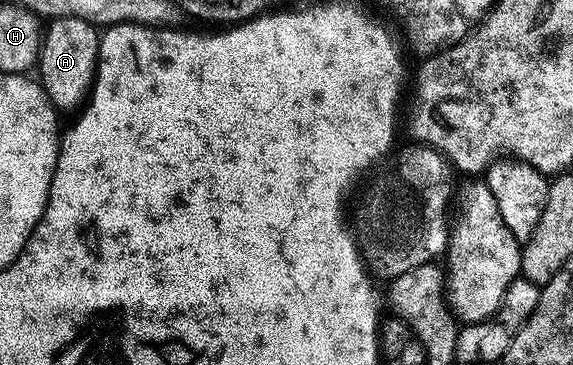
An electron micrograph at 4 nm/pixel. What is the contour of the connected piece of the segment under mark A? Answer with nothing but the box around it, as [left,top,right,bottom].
[38,17,101,112]

